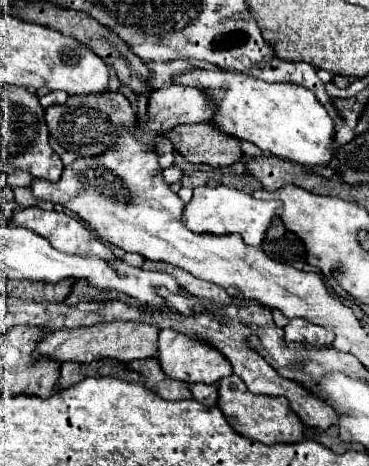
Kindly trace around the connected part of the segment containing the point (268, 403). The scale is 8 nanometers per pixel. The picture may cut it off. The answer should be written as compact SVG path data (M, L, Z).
M236 375L224 377L218 385L220 399L218 407L226 415L228 423L244 437L266 443L266 445L276 445L276 443L298 443L302 441L302 423L296 417L296 413L290 409L286 397L268 397L268 395L254 395L246 389L244 381Z

